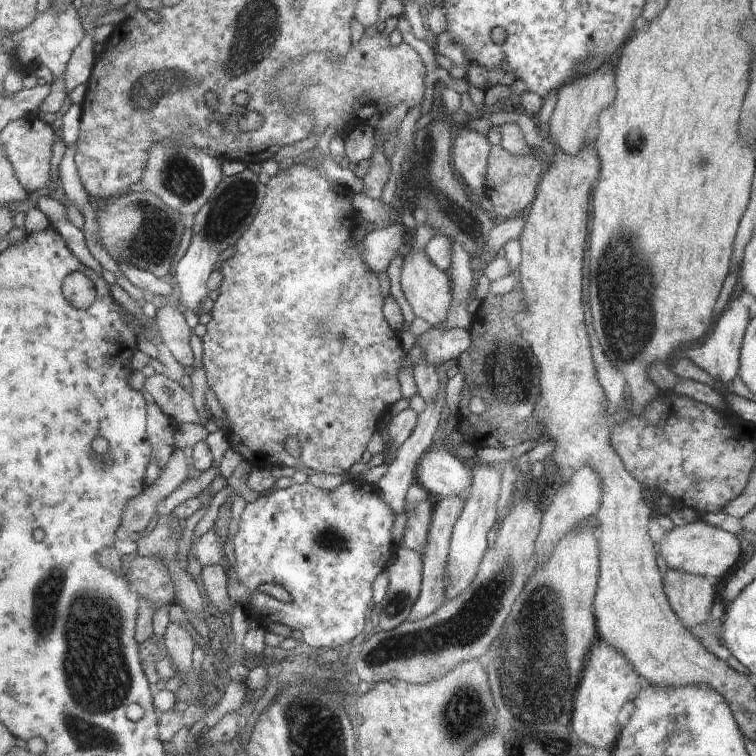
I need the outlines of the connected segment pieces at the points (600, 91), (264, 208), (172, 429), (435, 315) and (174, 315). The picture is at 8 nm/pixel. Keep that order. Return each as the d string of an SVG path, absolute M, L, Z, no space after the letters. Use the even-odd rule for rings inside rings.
M606 62L600 66L592 74L586 76L581 75L576 81L569 82L562 89L559 89L558 102L554 108L554 114L550 120L547 130L550 136L546 139L552 141L555 148L562 150L564 154L572 155L580 154L580 150L584 148L584 140L588 135L588 126L594 122L594 118L601 114L603 110L610 109L615 102L617 88L614 77L615 65Z
M306 163L293 164L287 170L282 172L280 171L278 176L270 178L270 182L265 186L265 198L262 202L262 206L260 206L258 214L256 214L254 221L250 224L250 227L246 228L244 236L242 236L242 239L237 244L237 250L233 257L223 264L223 268L221 270L223 276L226 276L226 280L223 280L222 287L219 290L220 296L215 302L215 307L212 311L213 319L207 326L209 331L203 338L203 349L205 352L204 368L207 370L210 387L214 390L214 393L216 393L216 397L219 397L220 404L230 421L230 427L228 429L230 446L240 455L243 455L248 464L251 464L252 466L266 468L271 468L273 466L288 466L292 468L295 468L296 466L306 466L306 468L315 470L317 473L333 475L342 475L344 472L349 472L348 470L350 470L356 462L360 462L360 458L362 458L362 454L364 454L364 450L366 450L366 446L368 446L368 442L370 442L370 436L372 436L372 434L376 432L376 428L378 428L378 420L388 412L388 408L390 408L392 404L396 404L398 400L402 399L402 396L400 396L398 372L404 368L404 364L402 364L402 362L404 362L406 352L402 352L402 346L400 346L400 338L398 338L398 334L394 334L394 332L392 332L390 326L386 323L386 320L384 320L384 316L382 316L382 296L380 294L380 286L378 286L377 274L372 270L368 270L367 264L363 262L363 258L360 258L358 250L354 248L354 240L352 240L352 236L350 236L350 226L346 226L346 224L352 224L352 222L354 222L354 208L352 208L350 198L348 198L348 196L342 196L342 194L347 194L348 192L340 192L340 190L336 188L337 185L337 183L330 182L324 172L310 168ZM290 438L296 438L296 440L300 442L300 456L298 456L298 458L291 456L287 451L285 451L284 446L286 444L286 440L290 440Z
M149 399L148 428L154 451L154 458L158 460L161 471L165 471L172 456L176 454L176 432L180 422L174 416L168 416L160 404Z
M423 249L413 254L408 252L403 258L404 264L402 264L400 285L402 286L404 297L406 297L416 317L420 317L428 324L438 327L448 317L451 303L454 301L454 289L451 287L449 272L436 266L428 258L428 254L424 254Z
M176 301L158 310L154 322L158 324L164 343L169 347L177 361L182 366L193 365L192 336L194 329L190 328L186 314L177 308Z

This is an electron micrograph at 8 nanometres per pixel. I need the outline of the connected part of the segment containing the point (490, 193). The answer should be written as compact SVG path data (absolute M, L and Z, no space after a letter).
M500 144L492 145L488 158L488 172L486 176L485 194L492 202L491 215L502 218L513 218L522 214L526 217L526 210L530 208L538 186L538 176L542 176L542 156L530 148L528 154L512 156L502 149Z

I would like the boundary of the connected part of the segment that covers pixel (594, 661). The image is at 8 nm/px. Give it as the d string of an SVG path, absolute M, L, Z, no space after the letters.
M596 642L588 658L587 669L583 672L583 681L580 682L579 693L576 694L572 728L582 744L596 748L608 748L614 742L618 712L624 702L630 700L632 692L638 692L638 672L628 662L624 652L616 650L606 642Z

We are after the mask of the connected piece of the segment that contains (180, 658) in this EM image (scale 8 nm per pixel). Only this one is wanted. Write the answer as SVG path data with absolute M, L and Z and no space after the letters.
M171 622L166 632L165 645L171 653L171 659L175 662L178 672L187 675L192 671L195 663L195 652L197 648L195 636L190 634L190 630L180 624Z

